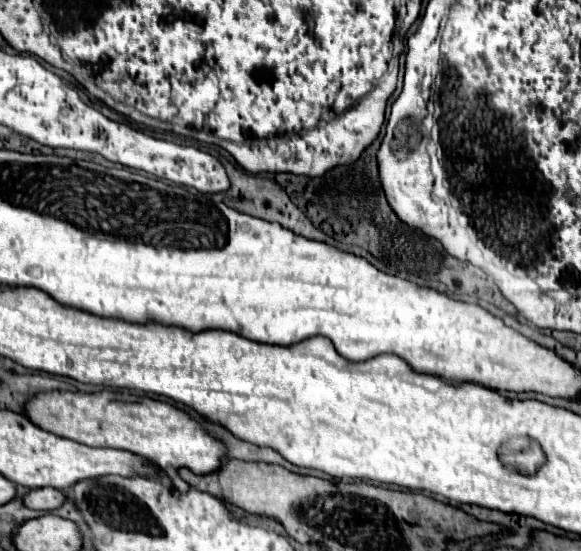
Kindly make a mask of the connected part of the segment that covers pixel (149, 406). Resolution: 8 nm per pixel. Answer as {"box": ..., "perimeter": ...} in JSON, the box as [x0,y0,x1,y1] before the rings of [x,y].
{"box":[24,389,228,494],"perimeter":[[[108,389],[94,394],[50,390],[38,392],[30,402],[26,402],[24,416],[28,420],[34,420],[38,428],[62,438],[70,438],[74,442],[88,446],[120,448],[144,456],[152,464],[160,466],[172,478],[174,488],[181,494],[187,493],[190,486],[178,476],[178,468],[186,466],[194,474],[210,474],[218,470],[222,458],[228,456],[226,446],[220,440],[206,434],[200,428],[200,424],[194,422],[186,412],[170,406],[168,402],[160,402],[149,397],[130,404],[112,399],[110,394],[108,397]]]}

